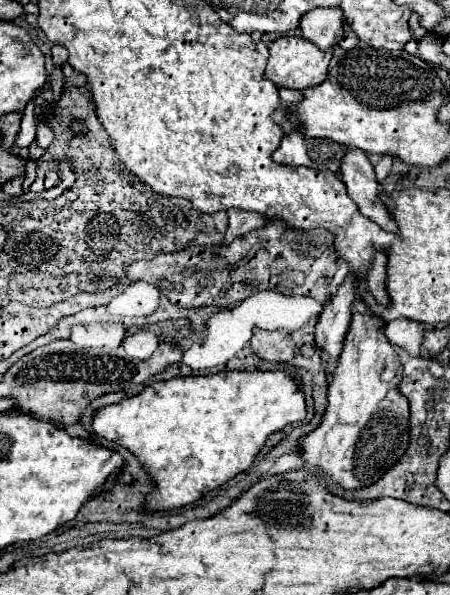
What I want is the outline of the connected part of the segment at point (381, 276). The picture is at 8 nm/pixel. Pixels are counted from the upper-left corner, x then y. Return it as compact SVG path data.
M378 253L372 263L372 269L368 271L366 285L374 293L376 301L382 305L388 303L388 295L384 291L384 281L386 281L386 257L384 257L384 253Z

